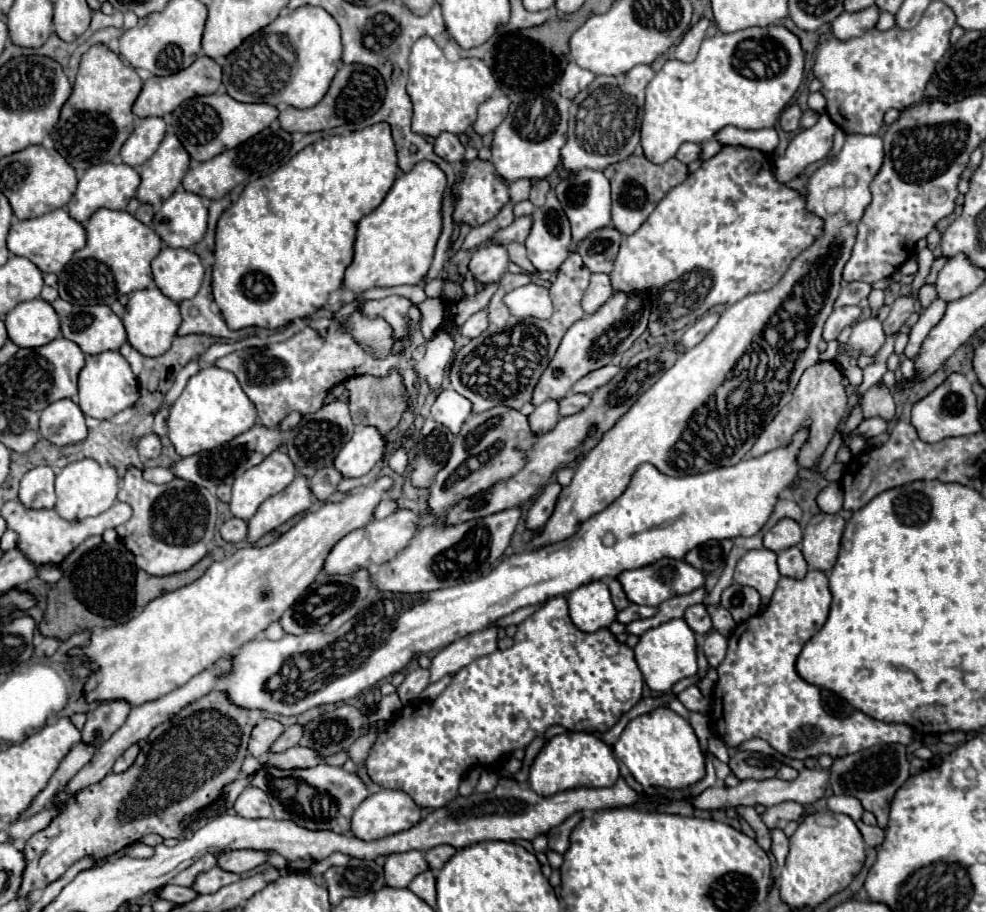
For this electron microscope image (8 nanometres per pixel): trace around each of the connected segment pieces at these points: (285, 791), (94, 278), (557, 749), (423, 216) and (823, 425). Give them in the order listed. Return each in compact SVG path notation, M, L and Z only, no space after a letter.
M247 755L241 765L241 773L251 779L251 785L267 793L275 819L287 819L311 831L327 829L341 835L349 833L349 819L353 811L369 795L369 789L355 773L347 773L345 769L327 763L307 769L279 769L271 765L267 767L263 759Z
M99 209L85 223L87 245L59 273L59 297L73 305L111 305L115 299L153 285L151 261L163 247L161 237L127 211Z
M563 733L553 737L535 757L529 771L529 787L549 797L579 787L611 787L619 779L619 763L609 745L591 733Z
M419 161L393 183L383 203L357 225L355 257L345 271L349 291L361 293L371 287L421 285L425 281L443 227L441 203L445 187L447 177L433 161Z
M821 361L821 363L813 365L813 367L809 367L803 373L803 377L801 377L801 381L799 381L799 385L795 389L793 399L777 413L777 417L767 425L767 429L763 429L763 433L755 441L755 445L751 449L751 457L759 457L759 455L765 455L765 453L769 453L773 449L787 447L791 443L791 437L809 419L811 421L809 439L805 441L805 445L799 451L797 465L803 467L803 469L817 469L819 459L821 459L825 447L829 445L829 441L833 439L835 429L839 425L839 419L843 415L843 409L847 405L847 393L843 389L839 377L841 377L841 369L833 361Z

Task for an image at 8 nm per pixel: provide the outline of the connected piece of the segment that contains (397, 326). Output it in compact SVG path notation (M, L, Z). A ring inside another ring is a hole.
M389 295L385 299L379 301L367 301L363 307L363 313L367 313L367 317L385 317L387 323L393 327L395 337L401 339L407 333L407 311L411 307L411 301L399 295Z

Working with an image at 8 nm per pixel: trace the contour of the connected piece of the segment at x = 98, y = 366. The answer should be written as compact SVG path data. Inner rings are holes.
M103 351L95 357L85 355L85 367L79 373L79 407L85 415L95 419L111 419L115 413L133 407L137 399L137 377L119 351Z

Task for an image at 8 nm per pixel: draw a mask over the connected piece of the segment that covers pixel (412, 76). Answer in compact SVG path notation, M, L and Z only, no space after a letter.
M421 37L411 47L407 93L413 101L413 131L437 137L441 131L463 133L477 121L477 107L487 101L497 87L491 69L477 57L447 61L431 37Z

